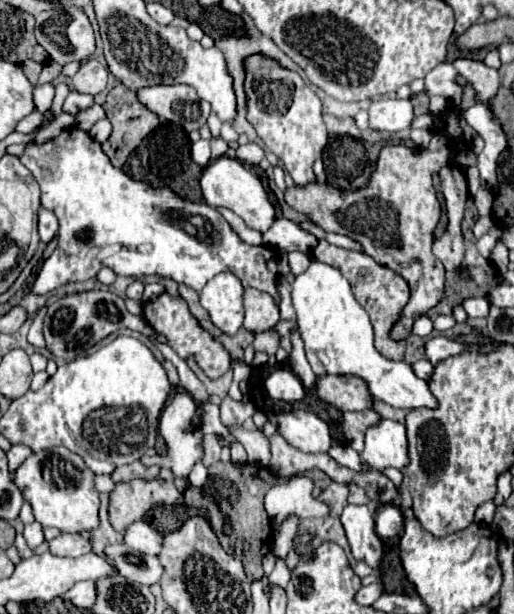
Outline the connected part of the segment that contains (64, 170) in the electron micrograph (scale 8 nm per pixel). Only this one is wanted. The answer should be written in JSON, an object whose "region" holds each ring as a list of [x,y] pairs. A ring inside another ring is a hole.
{"region":[[[72,126],[62,130],[56,138],[46,140],[44,144],[28,142],[24,154],[20,156],[22,164],[34,174],[36,182],[42,188],[42,206],[52,210],[60,220],[58,230],[58,246],[52,256],[44,262],[34,286],[32,294],[48,294],[50,290],[72,282],[72,280],[88,280],[94,278],[100,266],[110,266],[120,276],[148,276],[158,274],[164,278],[172,278],[178,284],[186,284],[194,290],[202,290],[204,284],[220,272],[236,274],[244,286],[254,286],[258,290],[268,292],[278,302],[276,292],[276,252],[266,246],[250,246],[238,238],[238,234],[230,228],[224,216],[210,208],[208,204],[200,202],[194,204],[190,200],[180,198],[170,188],[152,188],[150,184],[132,180],[124,170],[116,170],[110,158],[104,154],[102,144],[90,138],[88,132]],[[174,218],[184,220],[190,226],[190,234],[184,226],[178,226]]]}

